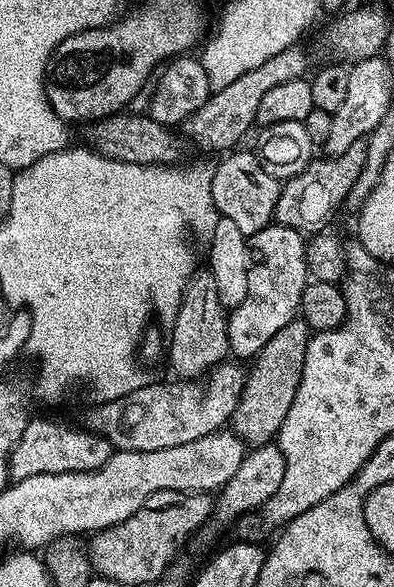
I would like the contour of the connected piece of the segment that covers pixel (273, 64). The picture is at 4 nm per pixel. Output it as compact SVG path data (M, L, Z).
M299 44L292 45L286 51L274 55L274 59L268 59L262 63L262 67L254 67L254 71L248 71L242 75L242 79L236 79L230 83L230 87L217 89L209 97L207 103L198 107L194 115L190 115L182 126L185 138L189 137L200 149L224 149L220 151L232 151L236 145L256 125L258 107L262 104L262 98L266 91L278 87L278 83L293 81L295 77L304 77L304 68L308 65L308 57L300 50Z

